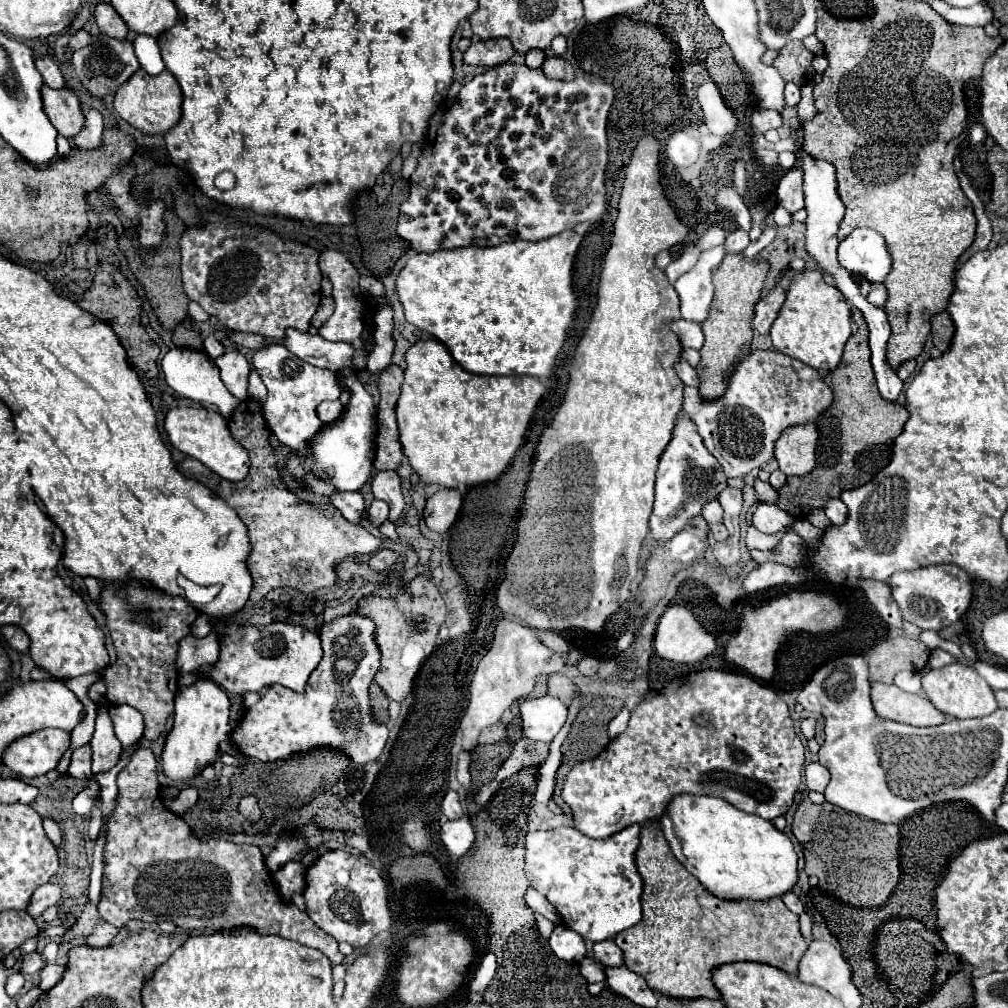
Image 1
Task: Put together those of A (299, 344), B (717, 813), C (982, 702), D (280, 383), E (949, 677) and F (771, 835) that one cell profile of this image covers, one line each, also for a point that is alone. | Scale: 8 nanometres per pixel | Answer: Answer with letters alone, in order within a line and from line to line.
A
B F
C E
D

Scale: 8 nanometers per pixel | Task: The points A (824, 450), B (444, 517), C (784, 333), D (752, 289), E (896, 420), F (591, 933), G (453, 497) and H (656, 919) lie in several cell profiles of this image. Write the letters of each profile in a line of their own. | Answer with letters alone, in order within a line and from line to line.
A E
B G
C
D
F
H

